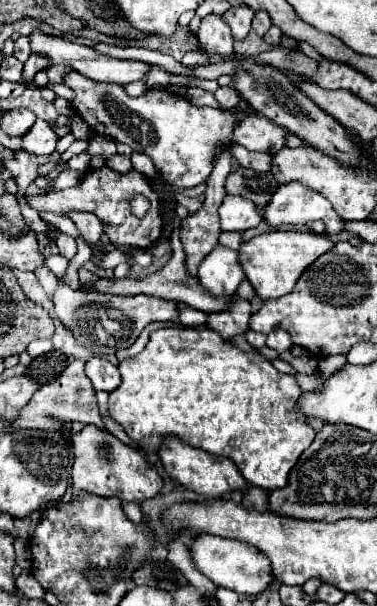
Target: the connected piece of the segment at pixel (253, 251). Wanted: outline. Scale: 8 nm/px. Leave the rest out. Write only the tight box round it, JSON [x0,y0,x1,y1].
[239,231,335,301]

